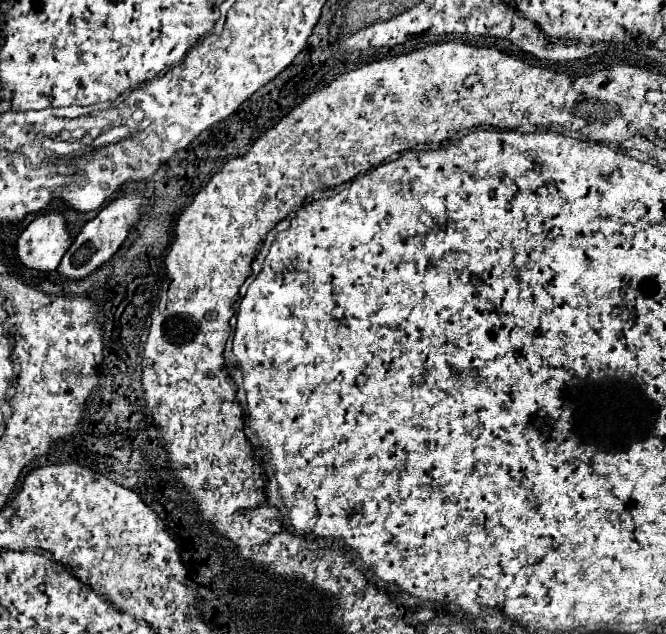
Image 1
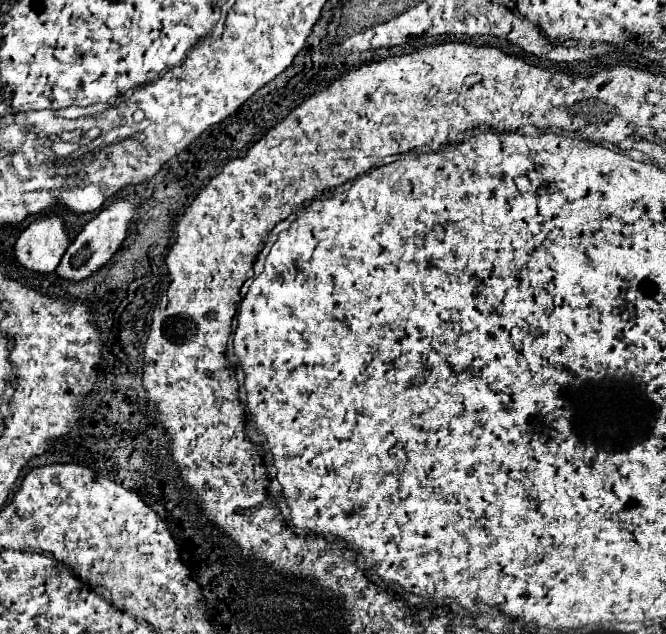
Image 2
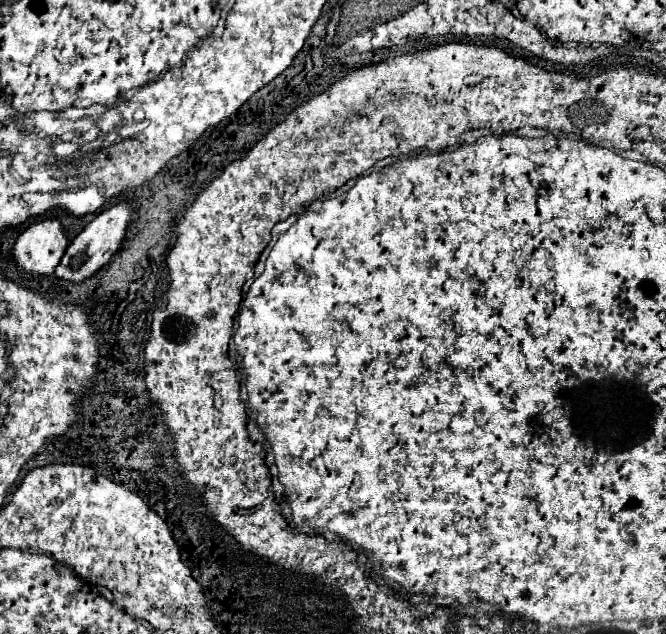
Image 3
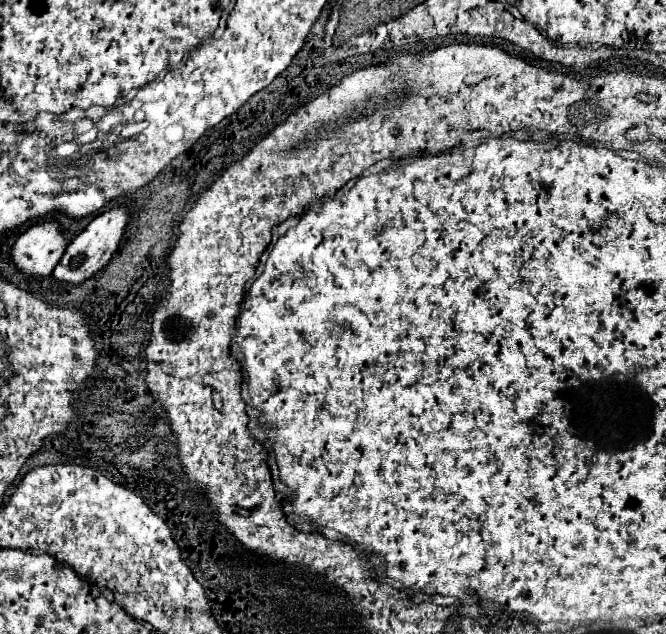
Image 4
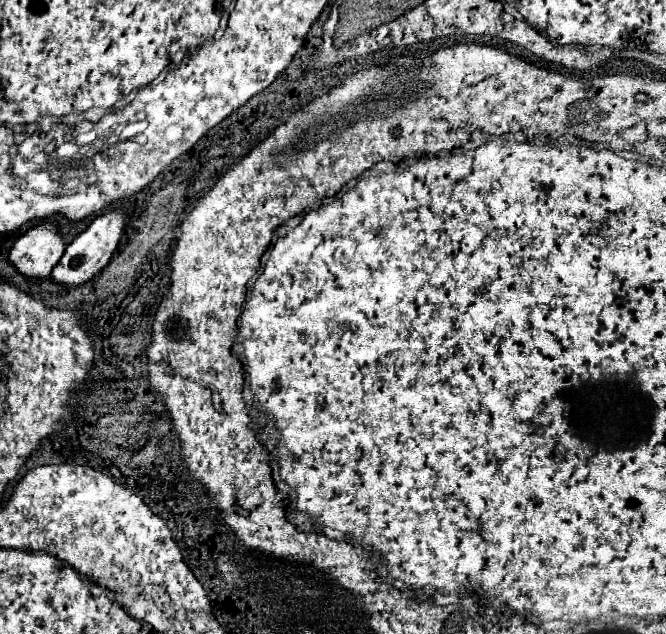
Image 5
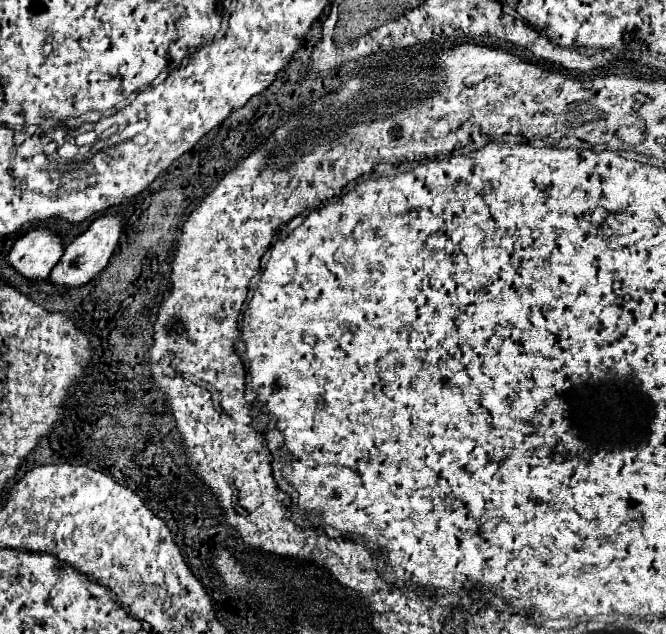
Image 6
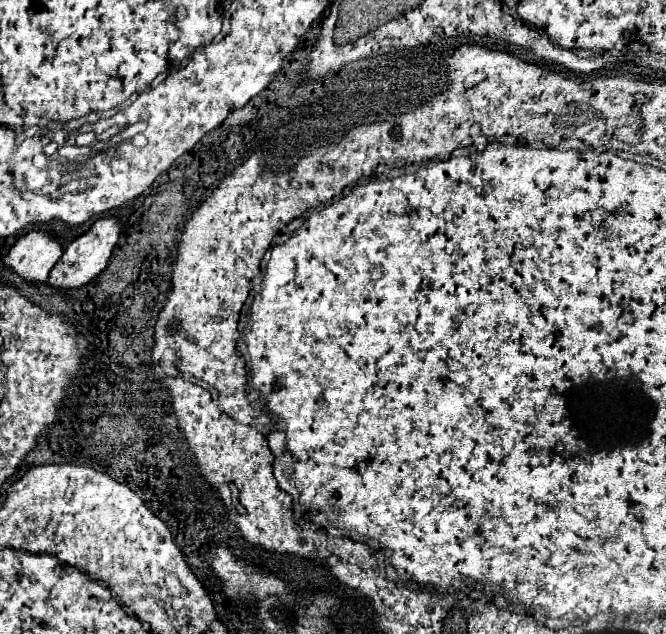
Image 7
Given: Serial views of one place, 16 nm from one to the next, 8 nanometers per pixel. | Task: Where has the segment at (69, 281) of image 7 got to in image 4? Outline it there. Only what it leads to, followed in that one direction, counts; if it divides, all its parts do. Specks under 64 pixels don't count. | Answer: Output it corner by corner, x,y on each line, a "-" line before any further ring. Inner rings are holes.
118,206
118,208
112,208
100,216
96,216
84,232
80,232
66,248
62,260
58,262
58,266
54,268
52,276
58,280
58,282
68,282
68,284
82,284
84,280
92,278
98,270
102,270
112,254
116,252
120,240
122,240
122,234
124,234
124,228
126,228
126,222
128,222
128,210
124,206

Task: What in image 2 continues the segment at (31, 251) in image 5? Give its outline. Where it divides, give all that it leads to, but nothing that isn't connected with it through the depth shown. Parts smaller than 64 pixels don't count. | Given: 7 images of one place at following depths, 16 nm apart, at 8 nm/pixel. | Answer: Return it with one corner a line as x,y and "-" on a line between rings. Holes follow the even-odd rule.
40,216
32,222
14,244
16,262
38,274
50,274
60,264
70,238
60,216

